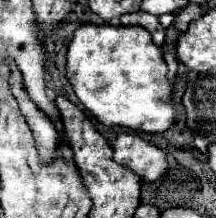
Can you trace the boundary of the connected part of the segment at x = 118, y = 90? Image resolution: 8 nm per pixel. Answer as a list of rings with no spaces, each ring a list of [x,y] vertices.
[[[82,25],[76,29],[74,39],[68,45],[66,77],[80,99],[80,103],[108,127],[128,127],[132,131],[142,129],[144,133],[162,133],[174,123],[174,101],[170,81],[166,79],[166,63],[158,45],[154,45],[150,33],[144,27],[126,25]]]

